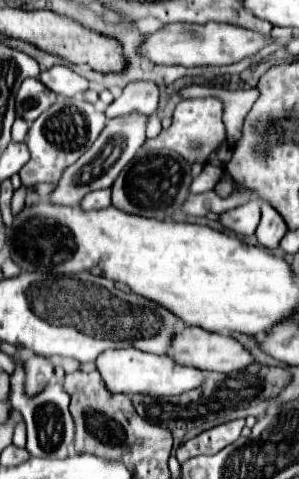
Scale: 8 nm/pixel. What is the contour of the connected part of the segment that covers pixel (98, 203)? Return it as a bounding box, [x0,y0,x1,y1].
[81,190,111,210]

